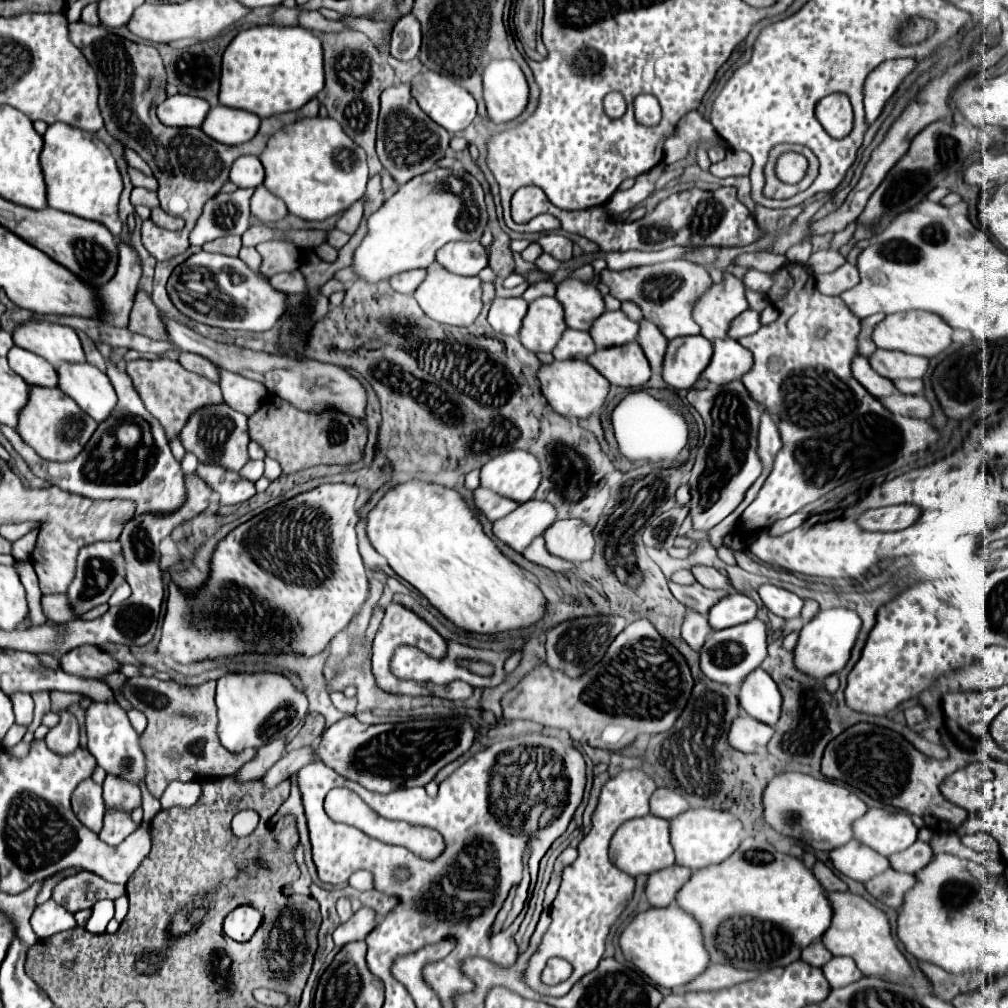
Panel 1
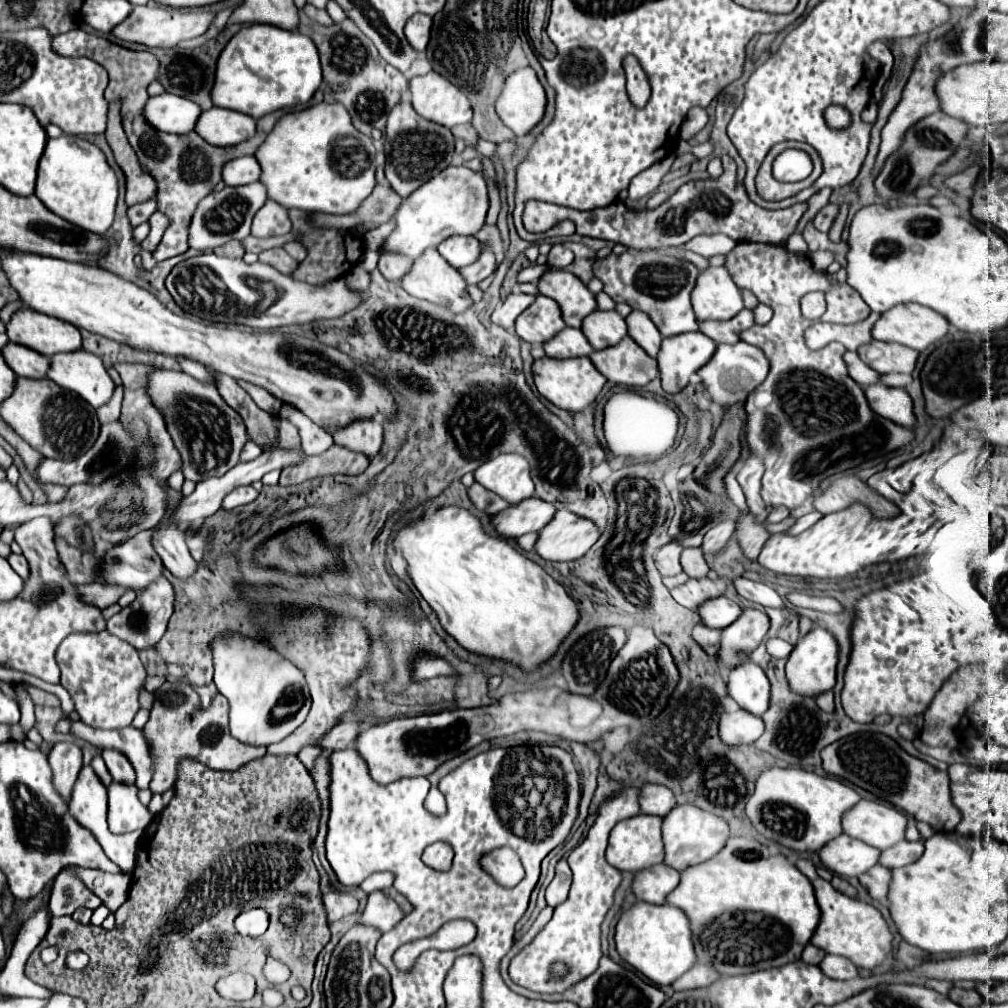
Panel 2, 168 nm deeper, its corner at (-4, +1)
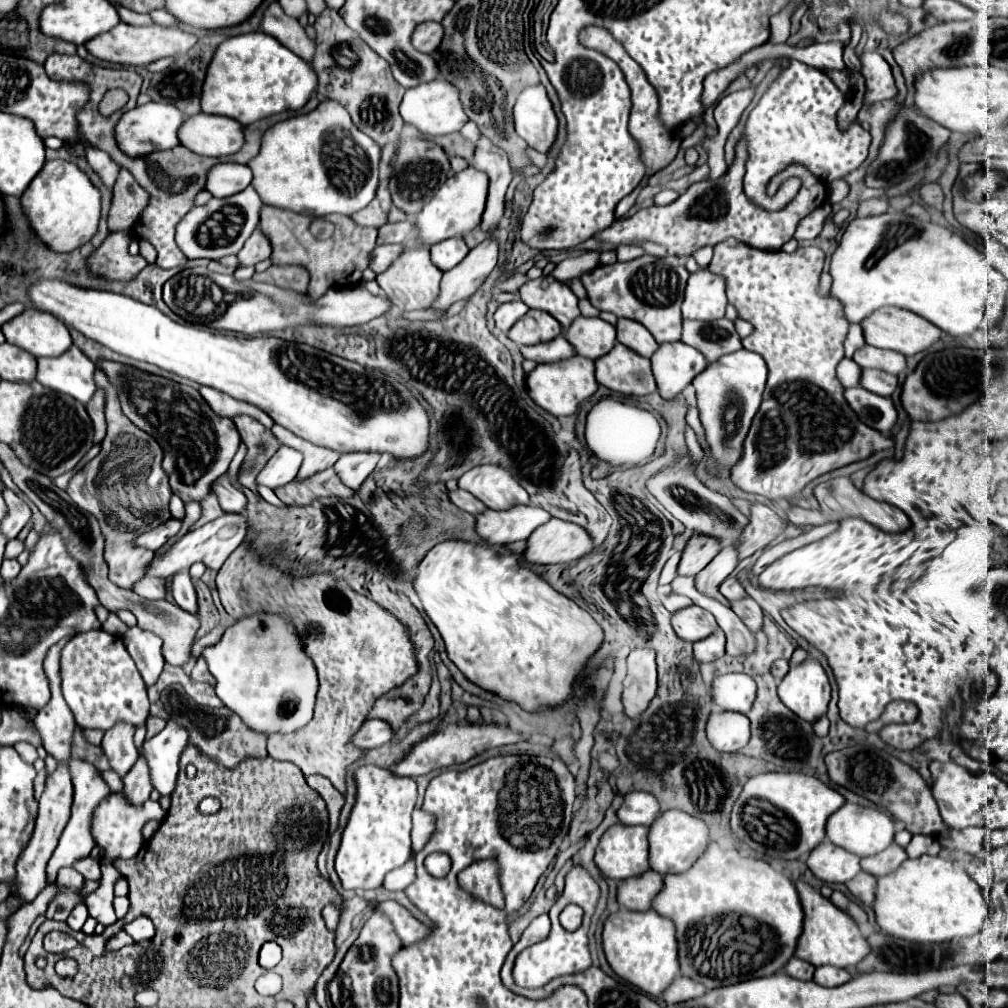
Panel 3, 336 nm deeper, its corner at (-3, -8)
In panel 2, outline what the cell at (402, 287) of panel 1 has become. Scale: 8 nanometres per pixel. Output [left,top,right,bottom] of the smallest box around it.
[378,250,412,282]

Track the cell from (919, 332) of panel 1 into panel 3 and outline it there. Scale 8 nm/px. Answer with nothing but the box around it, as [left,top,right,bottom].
[861,307,941,357]

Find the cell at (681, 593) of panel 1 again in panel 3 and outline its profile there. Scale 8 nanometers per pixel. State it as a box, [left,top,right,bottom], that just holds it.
[663,593,693,613]

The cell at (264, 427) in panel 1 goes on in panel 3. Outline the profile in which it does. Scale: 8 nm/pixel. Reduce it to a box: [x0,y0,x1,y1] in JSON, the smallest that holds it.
[277,467,355,505]

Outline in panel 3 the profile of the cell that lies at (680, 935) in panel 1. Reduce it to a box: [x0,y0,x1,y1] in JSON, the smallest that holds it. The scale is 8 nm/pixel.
[603,909,681,997]

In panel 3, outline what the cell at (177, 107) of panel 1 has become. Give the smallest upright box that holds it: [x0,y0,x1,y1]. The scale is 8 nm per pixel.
[115,103,185,155]

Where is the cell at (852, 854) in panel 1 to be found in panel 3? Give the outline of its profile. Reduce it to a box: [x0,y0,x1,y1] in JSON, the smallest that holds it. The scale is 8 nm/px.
[807,841,861,883]

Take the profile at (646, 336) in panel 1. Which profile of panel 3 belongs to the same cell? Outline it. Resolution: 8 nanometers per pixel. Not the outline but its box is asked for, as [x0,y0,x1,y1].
[617,319,657,357]

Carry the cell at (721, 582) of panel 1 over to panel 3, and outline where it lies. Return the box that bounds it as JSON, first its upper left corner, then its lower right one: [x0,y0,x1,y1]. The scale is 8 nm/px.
[677,535,721,577]

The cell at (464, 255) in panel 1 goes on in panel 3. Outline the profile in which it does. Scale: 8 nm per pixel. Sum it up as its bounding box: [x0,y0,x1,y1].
[431,237,469,271]

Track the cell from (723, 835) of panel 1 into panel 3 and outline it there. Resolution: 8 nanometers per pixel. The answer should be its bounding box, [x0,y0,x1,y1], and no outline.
[649,809,709,875]

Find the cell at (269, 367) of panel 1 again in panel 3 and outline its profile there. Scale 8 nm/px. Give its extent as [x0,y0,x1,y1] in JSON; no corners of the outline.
[335,451,381,491]

